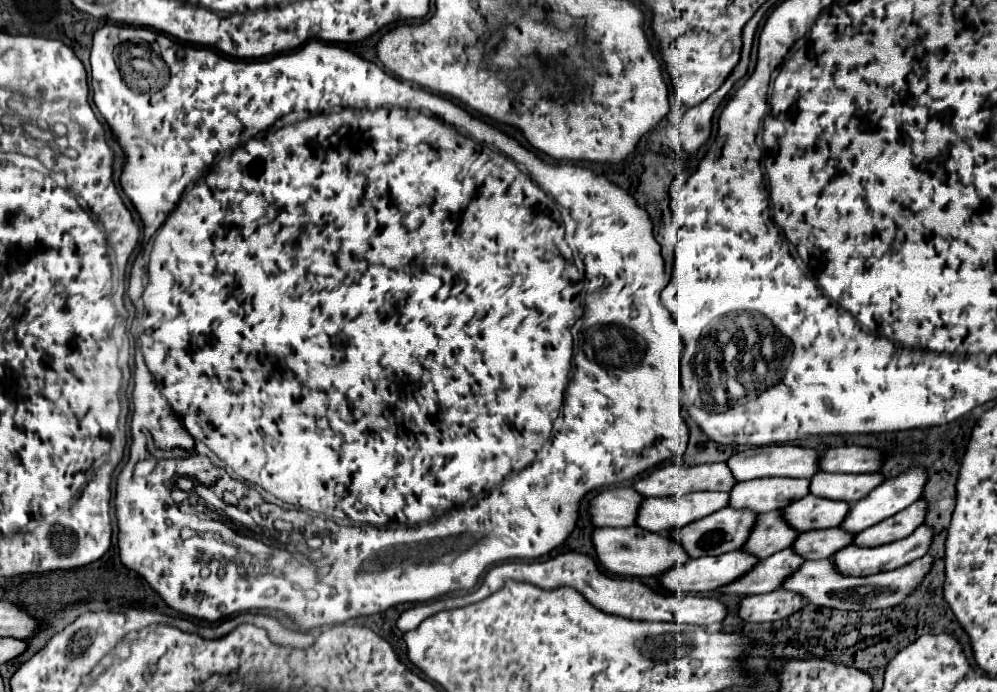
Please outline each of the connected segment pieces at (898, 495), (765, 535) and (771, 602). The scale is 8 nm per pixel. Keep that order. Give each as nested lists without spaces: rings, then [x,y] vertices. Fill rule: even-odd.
[[[916,467],[916,469],[910,469],[910,471],[902,473],[902,475],[896,477],[896,479],[890,479],[890,481],[878,485],[878,487],[872,489],[864,499],[860,499],[860,501],[856,501],[856,503],[850,505],[850,511],[848,511],[848,515],[844,517],[844,521],[840,523],[840,529],[850,531],[850,533],[860,533],[860,531],[872,527],[872,525],[880,523],[882,519],[888,519],[888,517],[896,515],[898,511],[902,511],[902,509],[906,509],[908,505],[912,505],[914,501],[918,501],[920,491],[922,491],[922,487],[924,487],[924,479],[926,479],[924,469],[922,469],[922,467]]]
[[[778,511],[764,513],[756,517],[756,523],[742,551],[758,559],[766,559],[768,555],[774,555],[780,549],[788,549],[792,545],[792,539],[796,539],[796,535],[798,533],[782,519]]]
[[[776,589],[764,595],[750,595],[744,597],[738,605],[738,617],[742,621],[748,623],[764,623],[764,621],[778,621],[784,619],[792,613],[796,613],[798,609],[802,609],[802,597],[792,593],[792,591],[784,591],[784,589]]]

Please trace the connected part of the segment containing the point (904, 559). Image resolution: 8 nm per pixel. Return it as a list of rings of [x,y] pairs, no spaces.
[[[920,525],[910,537],[904,537],[904,539],[900,539],[900,541],[886,543],[886,545],[880,545],[880,547],[874,547],[874,549],[872,549],[872,547],[866,549],[866,547],[846,545],[846,547],[842,547],[840,551],[836,551],[830,559],[832,559],[832,563],[840,569],[842,575],[848,575],[848,577],[868,577],[868,575],[874,575],[874,573],[898,569],[898,567],[902,567],[902,565],[912,563],[914,559],[924,557],[926,551],[928,551],[928,539],[932,539],[932,529]]]

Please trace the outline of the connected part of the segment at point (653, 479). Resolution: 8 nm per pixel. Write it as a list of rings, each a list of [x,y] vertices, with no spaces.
[[[710,463],[696,467],[666,465],[654,469],[650,475],[638,479],[632,487],[642,497],[686,495],[692,491],[730,491],[736,481],[732,479],[726,463]]]

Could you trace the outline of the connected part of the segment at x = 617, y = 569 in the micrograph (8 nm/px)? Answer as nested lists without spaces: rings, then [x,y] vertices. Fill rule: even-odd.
[[[636,525],[618,527],[618,529],[598,527],[592,531],[592,545],[600,565],[608,573],[622,575],[622,577],[660,575],[660,571],[668,571],[668,567],[676,567],[676,563],[688,561],[688,555],[684,555],[684,549],[676,547],[676,543],[668,543],[668,537],[644,531]]]

